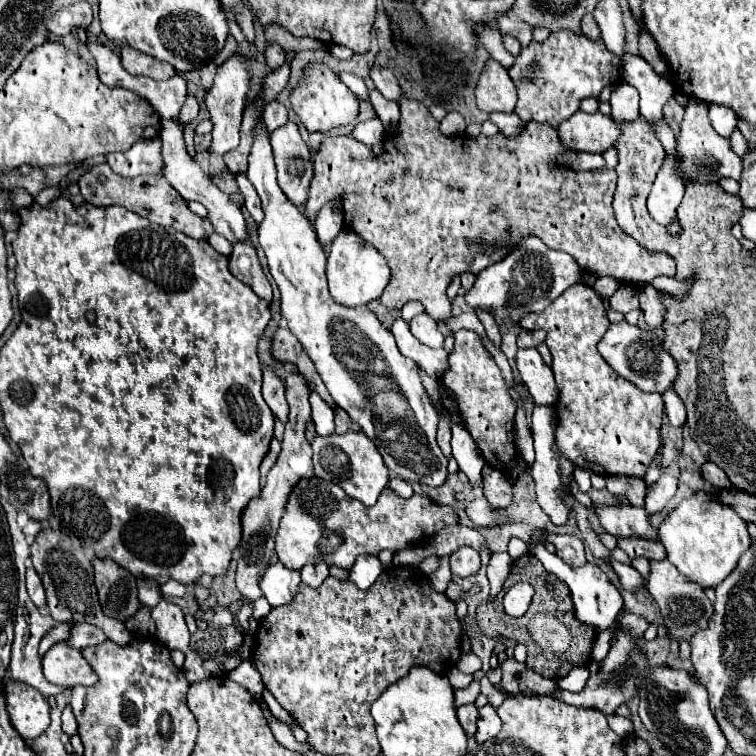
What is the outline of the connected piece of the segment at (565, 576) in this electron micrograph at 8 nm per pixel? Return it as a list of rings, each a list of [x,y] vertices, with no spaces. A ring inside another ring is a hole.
[[[529,544],[529,552],[543,562],[545,570],[557,574],[569,586],[571,598],[575,602],[575,616],[583,624],[593,624],[597,628],[597,632],[601,632],[605,628],[615,628],[615,622],[623,610],[623,596],[621,596],[619,588],[605,576],[605,572],[599,566],[595,566],[591,562],[587,562],[583,566],[567,566],[557,554],[549,554],[543,544],[533,544],[533,546]],[[591,568],[597,568],[597,570],[591,570]]]

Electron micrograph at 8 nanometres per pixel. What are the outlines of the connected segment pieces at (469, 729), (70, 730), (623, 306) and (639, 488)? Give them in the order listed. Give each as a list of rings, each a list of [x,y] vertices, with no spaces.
[[[463,704],[463,706],[459,706],[457,708],[457,716],[459,716],[459,722],[461,722],[463,730],[467,732],[467,736],[473,736],[475,730],[477,730],[475,722],[479,718],[479,710],[475,708],[475,704]]]
[[[65,706],[63,714],[61,714],[61,720],[63,720],[63,732],[65,732],[67,736],[73,736],[73,734],[77,732],[77,720],[75,720],[75,716],[73,716],[71,706]]]
[[[619,286],[619,290],[611,296],[609,300],[611,308],[619,310],[619,312],[631,312],[631,310],[639,310],[639,288],[637,286]]]
[[[621,476],[621,478],[607,478],[607,490],[613,496],[625,496],[635,507],[644,505],[645,482],[637,476]]]

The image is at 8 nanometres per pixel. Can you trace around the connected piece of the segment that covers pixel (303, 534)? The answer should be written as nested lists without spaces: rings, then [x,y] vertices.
[[[313,476],[311,480],[301,480],[289,496],[285,514],[275,540],[275,550],[279,560],[287,568],[301,570],[305,564],[325,562],[327,566],[351,568],[355,558],[361,554],[377,556],[381,550],[405,550],[409,546],[421,544],[433,532],[457,524],[453,508],[443,508],[431,498],[413,494],[411,498],[401,498],[391,488],[385,488],[375,506],[367,508],[359,500],[351,500],[341,486],[333,482],[323,482]]]

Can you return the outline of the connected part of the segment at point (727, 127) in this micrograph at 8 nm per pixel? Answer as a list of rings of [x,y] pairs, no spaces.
[[[719,104],[709,106],[709,120],[711,120],[715,132],[719,132],[721,136],[729,136],[735,130],[737,120],[733,116],[735,116],[733,110],[729,110],[727,106],[719,106]]]

